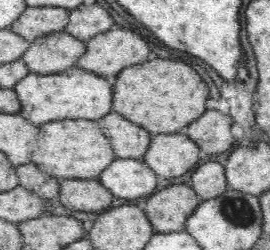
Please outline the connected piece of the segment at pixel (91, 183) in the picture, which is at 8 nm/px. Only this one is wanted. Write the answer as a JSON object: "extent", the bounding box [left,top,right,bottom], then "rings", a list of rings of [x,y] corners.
{"extent":[57,178,113,212],"rings":[[[99,178],[95,179],[69,179],[60,180],[59,194],[57,198],[63,206],[72,211],[103,212],[111,206],[113,195],[111,191],[103,187]]]}

